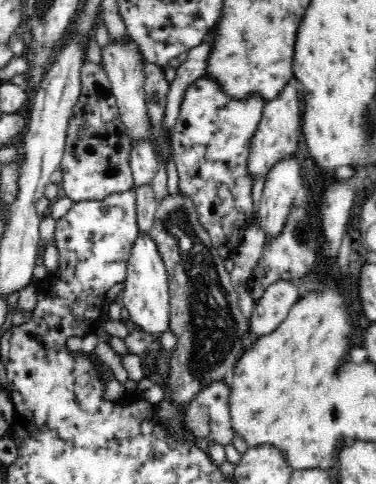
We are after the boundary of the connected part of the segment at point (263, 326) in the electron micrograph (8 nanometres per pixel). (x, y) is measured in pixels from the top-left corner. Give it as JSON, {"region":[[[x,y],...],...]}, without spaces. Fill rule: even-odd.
{"region":[[[278,280],[273,283],[253,306],[252,315],[249,317],[251,330],[258,336],[273,333],[287,317],[293,303],[297,303],[298,287],[292,281]]]}

